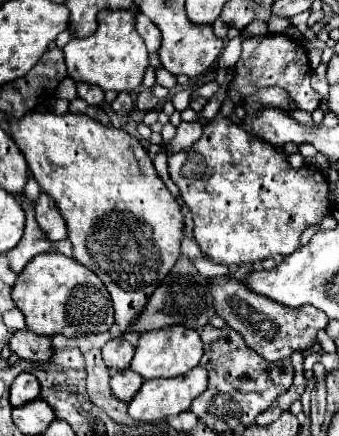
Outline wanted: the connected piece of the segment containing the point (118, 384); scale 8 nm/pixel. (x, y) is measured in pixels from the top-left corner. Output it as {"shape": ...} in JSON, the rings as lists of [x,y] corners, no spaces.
{"shape":[[[126,368],[124,372],[120,372],[120,370],[112,372],[110,386],[112,386],[112,392],[116,394],[116,398],[120,398],[122,402],[130,402],[142,384],[144,384],[144,378],[136,372],[132,372],[130,368]]]}

